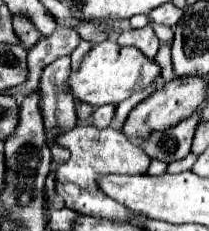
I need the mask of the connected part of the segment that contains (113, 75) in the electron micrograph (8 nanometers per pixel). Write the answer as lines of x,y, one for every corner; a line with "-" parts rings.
106,39
94,45
88,55
82,59
82,65
76,73
70,73
68,89
74,97
98,107
98,105
118,105
136,91
144,91
150,85
160,81
160,65
154,59
148,59
140,49
122,47
114,39

